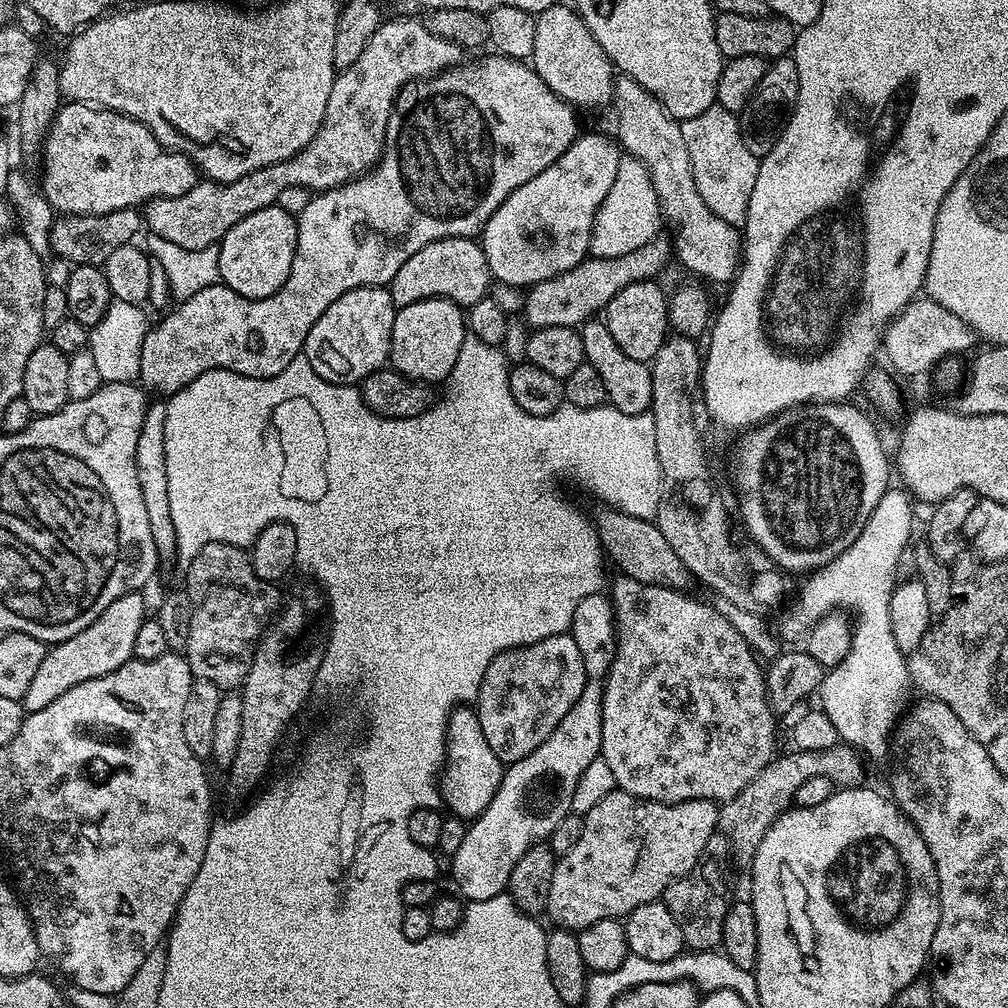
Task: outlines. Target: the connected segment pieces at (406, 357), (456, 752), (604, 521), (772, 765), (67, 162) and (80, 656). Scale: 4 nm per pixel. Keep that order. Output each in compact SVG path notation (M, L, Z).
M430 298L414 302L405 308L397 308L388 351L391 367L410 380L436 386L439 380L440 383L447 381L452 375L454 362L458 362L458 350L462 350L465 335L465 309L452 300Z
M468 706L453 708L448 715L446 759L438 776L443 807L447 810L449 808L453 817L465 822L475 820L490 806L491 799L502 782L505 769L494 750L490 750L490 742L486 742L486 734L482 734L482 726L475 711Z
M605 507L604 512L594 520L594 527L599 534L601 547L607 559L620 567L619 571L643 584L657 584L667 588L687 589L690 581L688 567L674 554L670 542L662 535L662 530L652 520L643 520L615 508Z
M837 742L826 750L791 751L785 756L777 755L738 795L719 805L719 835L728 839L733 858L744 866L751 865L766 830L770 830L773 820L793 803L798 786L802 786L806 778L824 776L833 786L840 788L854 788L865 783L865 761L850 744Z
M68 102L52 120L42 145L44 173L39 187L49 206L65 216L101 216L123 208L136 208L158 198L174 198L186 194L198 183L198 169L182 152L173 152L158 142L142 122L129 116L90 104Z
M125 592L110 602L110 606L106 606L106 610L102 610L102 614L98 614L98 618L94 618L86 630L74 634L74 638L66 638L60 644L51 645L23 696L23 711L29 713L46 710L46 706L50 706L54 698L66 694L70 686L78 686L78 682L90 682L90 678L102 678L102 674L110 674L118 670L118 666L133 659L138 626L142 626L146 618L142 597L140 592Z

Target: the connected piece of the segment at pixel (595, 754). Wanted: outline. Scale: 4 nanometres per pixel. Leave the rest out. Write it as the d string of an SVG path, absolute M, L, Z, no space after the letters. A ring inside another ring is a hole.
M595 592L578 604L574 612L570 635L578 642L578 650L582 650L582 660L586 666L588 681L574 706L566 713L566 718L554 726L554 734L534 750L534 754L526 754L518 762L507 765L512 772L520 772L520 776L532 776L532 780L544 780L548 784L548 792L556 796L556 800L564 800L568 792L574 794L578 786L578 778L600 756L602 746L602 702L604 701L604 681L612 659L616 657L616 614L612 610L612 601L607 595Z

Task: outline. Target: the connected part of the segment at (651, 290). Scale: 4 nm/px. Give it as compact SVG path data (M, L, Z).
M639 280L614 294L604 307L602 323L610 330L614 342L626 358L634 358L639 364L648 364L662 350L670 335L668 326L668 296L659 288L656 280Z

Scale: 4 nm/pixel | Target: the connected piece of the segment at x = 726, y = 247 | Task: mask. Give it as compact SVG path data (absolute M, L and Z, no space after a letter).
M623 74L617 75L614 80L614 109L616 108L616 132L618 137L618 143L625 153L633 160L640 160L646 166L646 170L650 174L652 179L652 185L656 190L656 197L660 203L660 215L665 221L668 220L673 224L671 235L674 237L674 254L676 258L680 258L680 264L688 272L693 272L693 277L702 278L698 276L705 276L708 280L713 280L716 284L727 285L729 282L736 279L737 272L740 271L740 265L742 263L742 236L738 231L737 225L727 224L717 214L711 212L710 207L706 206L706 202L702 200L702 195L698 192L698 188L694 182L694 170L691 169L690 153L686 148L685 139L682 138L682 130L680 129L681 121L676 120L671 116L667 110L662 106L662 102L658 102L658 98L654 98L654 94L650 94L641 84L634 82L629 76Z

